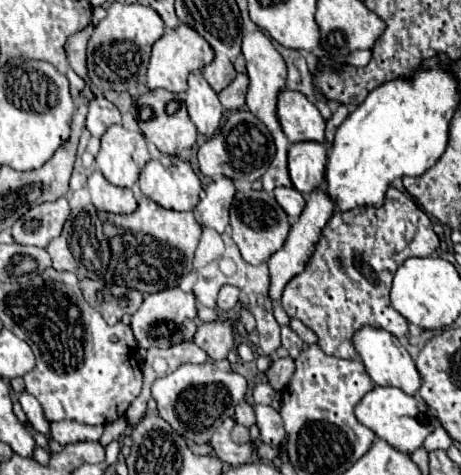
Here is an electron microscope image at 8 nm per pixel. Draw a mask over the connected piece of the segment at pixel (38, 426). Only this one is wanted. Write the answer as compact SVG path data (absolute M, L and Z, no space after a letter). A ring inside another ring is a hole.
M24 391L24 393L20 395L20 405L22 405L22 409L26 411L26 415L28 415L34 431L38 431L38 433L42 433L42 435L48 435L48 433L50 433L50 423L44 419L40 403L38 403L32 395L28 395L28 393Z

